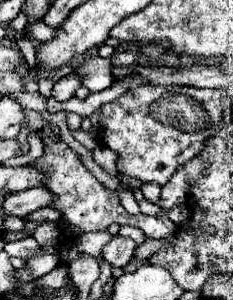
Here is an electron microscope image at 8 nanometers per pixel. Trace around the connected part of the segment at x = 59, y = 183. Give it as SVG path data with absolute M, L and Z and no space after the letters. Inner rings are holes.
M34 130L32 134L38 134L44 144L44 154L38 160L34 160L32 164L38 164L38 168L46 168L46 174L50 176L50 180L46 180L46 184L42 184L44 188L54 192L54 204L50 208L58 210L70 226L80 228L82 232L98 232L98 230L106 230L114 222L120 222L122 226L128 224L128 226L140 228L146 234L146 238L166 238L166 236L174 234L174 228L170 228L170 220L158 222L158 216L132 216L132 214L128 214L124 210L124 206L120 204L118 194L104 188L88 172L88 168L80 162L76 152L64 140L60 140L60 136L46 134L44 130Z

